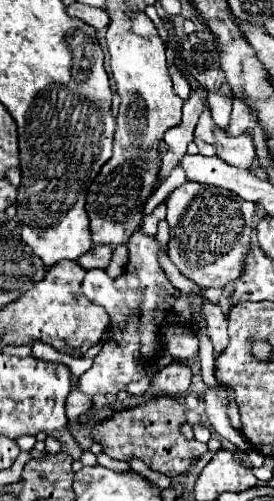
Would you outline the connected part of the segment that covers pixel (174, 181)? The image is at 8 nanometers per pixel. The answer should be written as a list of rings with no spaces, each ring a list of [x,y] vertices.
[[[178,165],[171,171],[169,177],[160,184],[159,188],[147,199],[144,205],[144,216],[149,215],[151,206],[157,206],[160,202],[165,200],[176,188],[180,187],[187,180],[185,172]]]

